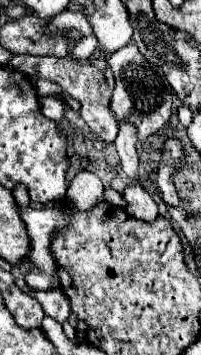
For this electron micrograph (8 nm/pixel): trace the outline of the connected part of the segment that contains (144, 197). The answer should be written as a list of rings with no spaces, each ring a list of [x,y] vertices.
[[[133,183],[123,191],[123,197],[127,201],[127,213],[135,219],[143,219],[143,221],[155,221],[157,219],[157,203],[153,201],[151,193],[139,185]]]

